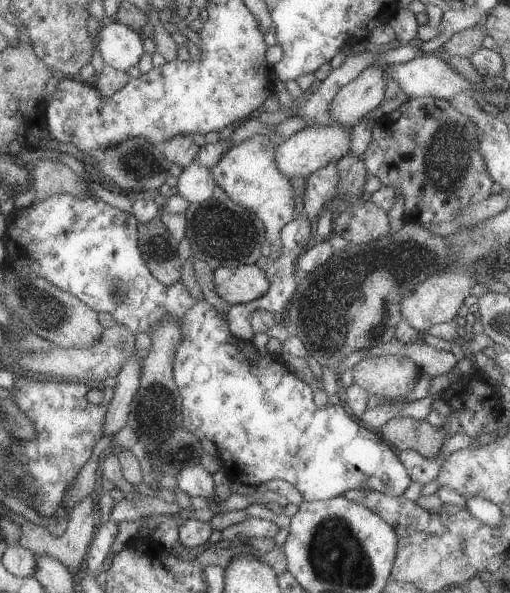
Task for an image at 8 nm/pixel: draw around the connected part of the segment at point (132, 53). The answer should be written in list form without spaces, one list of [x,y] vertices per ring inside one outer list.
[[[120,22],[104,25],[98,37],[97,49],[104,63],[116,70],[127,72],[131,67],[138,66],[145,54],[140,35]]]

